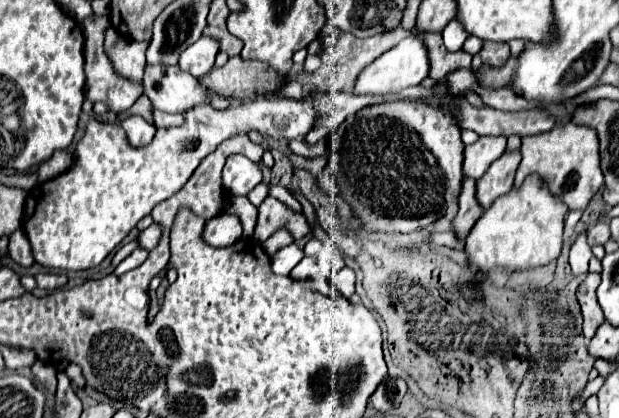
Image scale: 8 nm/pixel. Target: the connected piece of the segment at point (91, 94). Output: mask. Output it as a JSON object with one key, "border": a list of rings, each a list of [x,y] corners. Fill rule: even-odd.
{"border":[[[94,16],[94,18],[86,18],[82,22],[82,32],[84,32],[85,46],[85,96],[92,102],[104,102],[108,106],[108,112],[124,112],[128,110],[142,94],[142,84],[136,84],[132,80],[126,80],[122,76],[118,76],[112,70],[112,64],[104,52],[104,30],[108,28],[108,18],[106,16]]]}

